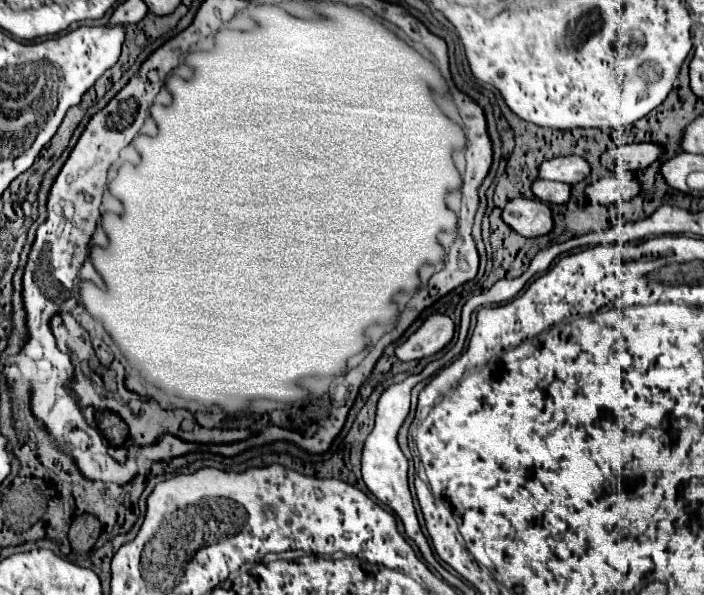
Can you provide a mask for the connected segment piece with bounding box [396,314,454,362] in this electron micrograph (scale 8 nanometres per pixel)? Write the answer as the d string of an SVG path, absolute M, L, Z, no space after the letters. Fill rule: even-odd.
M432 314L404 344L396 348L402 362L420 360L440 352L454 336L454 322L444 314Z

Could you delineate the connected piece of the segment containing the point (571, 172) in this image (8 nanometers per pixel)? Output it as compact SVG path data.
M560 156L552 158L540 164L538 176L552 182L564 182L564 184L576 184L582 182L590 174L590 166L580 156Z

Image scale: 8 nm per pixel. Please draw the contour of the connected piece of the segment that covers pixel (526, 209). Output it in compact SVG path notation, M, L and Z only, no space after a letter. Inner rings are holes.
M534 198L510 200L502 210L502 220L520 236L536 238L552 230L552 212L548 204L536 202Z

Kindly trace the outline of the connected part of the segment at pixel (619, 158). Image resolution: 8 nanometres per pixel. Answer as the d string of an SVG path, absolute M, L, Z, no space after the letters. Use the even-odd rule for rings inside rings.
M644 144L644 150L642 146L632 146L632 148L620 146L602 154L600 160L608 170L618 170L618 168L638 170L638 168L648 168L654 160L660 158L660 154L662 154L662 148L656 144Z

